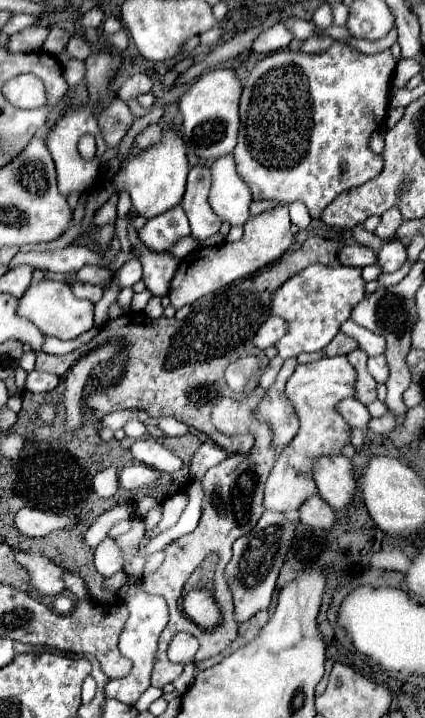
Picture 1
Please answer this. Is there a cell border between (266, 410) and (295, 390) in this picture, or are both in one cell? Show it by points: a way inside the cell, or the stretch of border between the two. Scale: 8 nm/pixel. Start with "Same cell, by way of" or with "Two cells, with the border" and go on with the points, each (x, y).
Two cells, with the border (277, 455), (291, 443), (299, 430), (297, 414), (285, 395), (285, 385), (289, 377), (295, 372), (298, 364)

